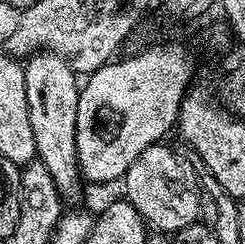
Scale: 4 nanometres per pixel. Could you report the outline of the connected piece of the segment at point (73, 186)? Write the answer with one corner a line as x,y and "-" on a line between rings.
34,53
24,62
27,83
27,115
31,115
31,132
35,134
35,151
58,189
62,202
77,201
81,197
83,178
77,162
75,127
79,107
78,74
54,53

